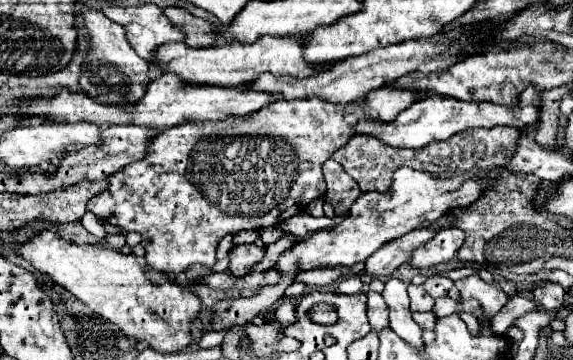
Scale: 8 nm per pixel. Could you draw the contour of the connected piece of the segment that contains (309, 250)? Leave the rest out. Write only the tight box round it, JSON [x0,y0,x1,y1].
[273,167,489,273]

